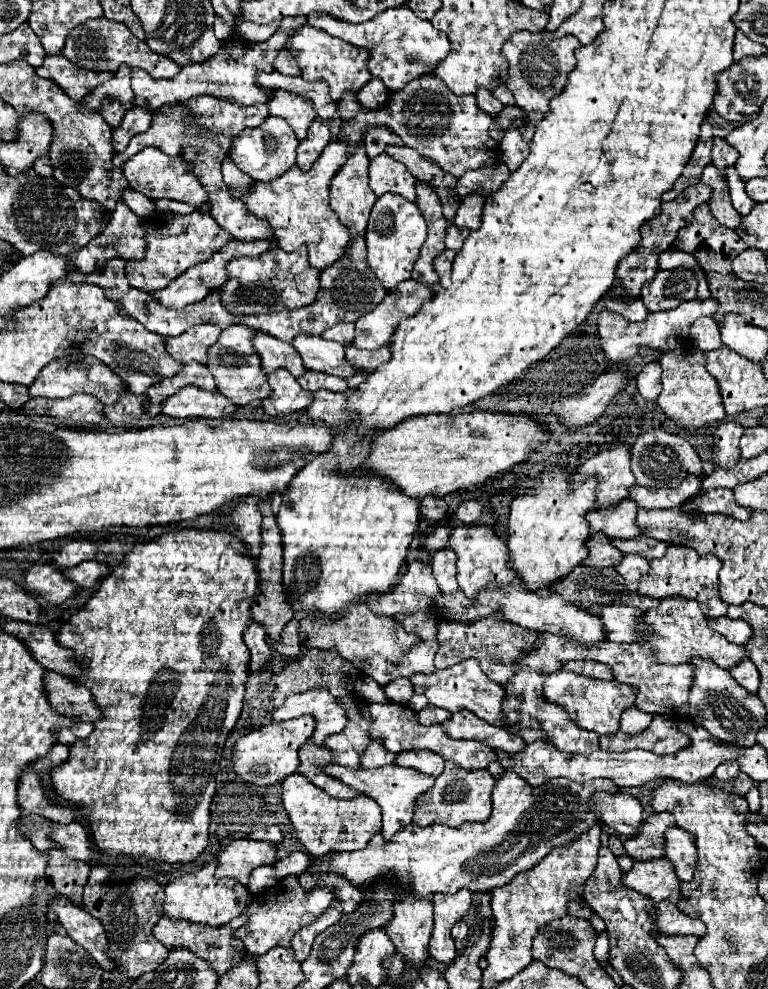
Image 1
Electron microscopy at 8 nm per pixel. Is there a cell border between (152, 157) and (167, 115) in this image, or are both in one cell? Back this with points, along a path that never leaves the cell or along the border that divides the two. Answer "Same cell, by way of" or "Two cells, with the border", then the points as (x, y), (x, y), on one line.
Two cells, with the border (122, 168), (134, 154), (141, 152), (147, 147), (159, 148), (168, 156), (181, 155)

